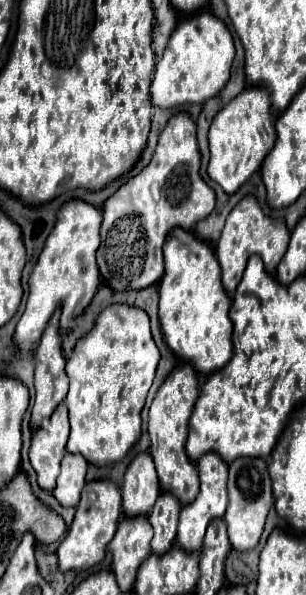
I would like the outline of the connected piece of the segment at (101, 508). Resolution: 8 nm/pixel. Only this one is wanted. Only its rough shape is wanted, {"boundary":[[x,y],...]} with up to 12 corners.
{"boundary":[[110,479],[88,481],[60,571],[100,563],[116,533],[122,503]]}

